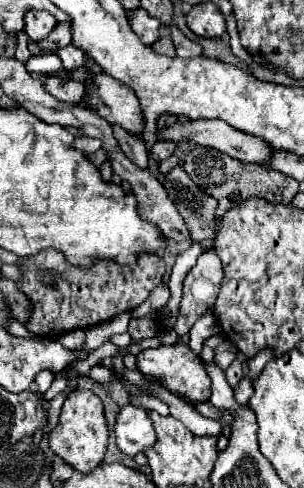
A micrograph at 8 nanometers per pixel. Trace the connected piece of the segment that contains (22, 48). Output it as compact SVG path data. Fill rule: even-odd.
M18 32L18 50L16 50L16 58L26 64L28 58L30 58L30 52L28 52L28 46L26 46L26 34L24 32Z

